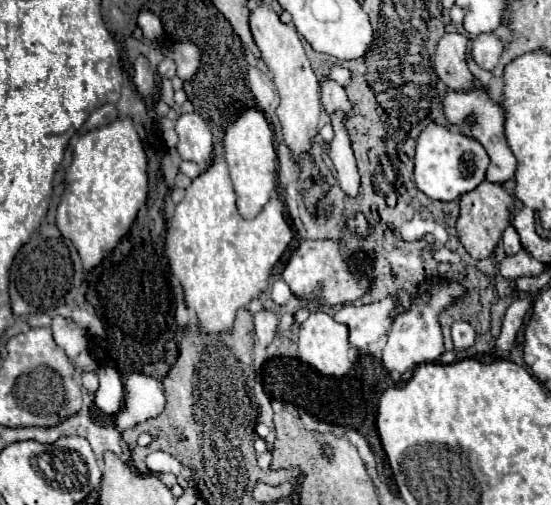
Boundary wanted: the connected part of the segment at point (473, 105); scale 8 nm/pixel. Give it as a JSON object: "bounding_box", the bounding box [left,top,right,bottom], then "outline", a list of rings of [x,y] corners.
{"bounding_box":[444,84,516,184],"outline":[[[478,84],[474,90],[470,92],[456,92],[456,90],[450,90],[444,98],[444,112],[446,112],[446,118],[456,124],[460,128],[462,134],[470,136],[470,138],[476,138],[484,148],[486,152],[490,154],[490,168],[488,168],[488,174],[486,174],[486,180],[488,182],[496,182],[496,184],[504,184],[506,180],[510,180],[516,172],[516,158],[510,150],[510,146],[506,144],[506,136],[504,136],[504,110],[498,102],[494,102],[488,92],[484,92]]]}

